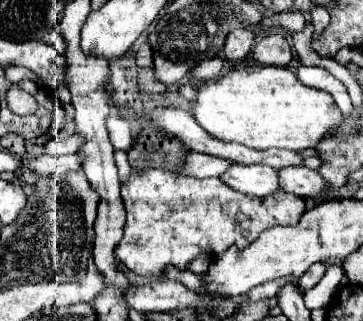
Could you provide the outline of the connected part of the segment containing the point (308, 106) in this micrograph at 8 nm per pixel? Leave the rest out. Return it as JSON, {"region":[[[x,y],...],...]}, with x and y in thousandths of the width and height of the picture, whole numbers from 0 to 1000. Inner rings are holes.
{"region":[[[713,199],[631,218],[603,249],[554,262],[532,324],[532,361],[576,417],[614,442],[653,442],[702,467],[868,461],[884,436],[917,424],[945,380],[917,299],[829,262],[796,212]]]}

